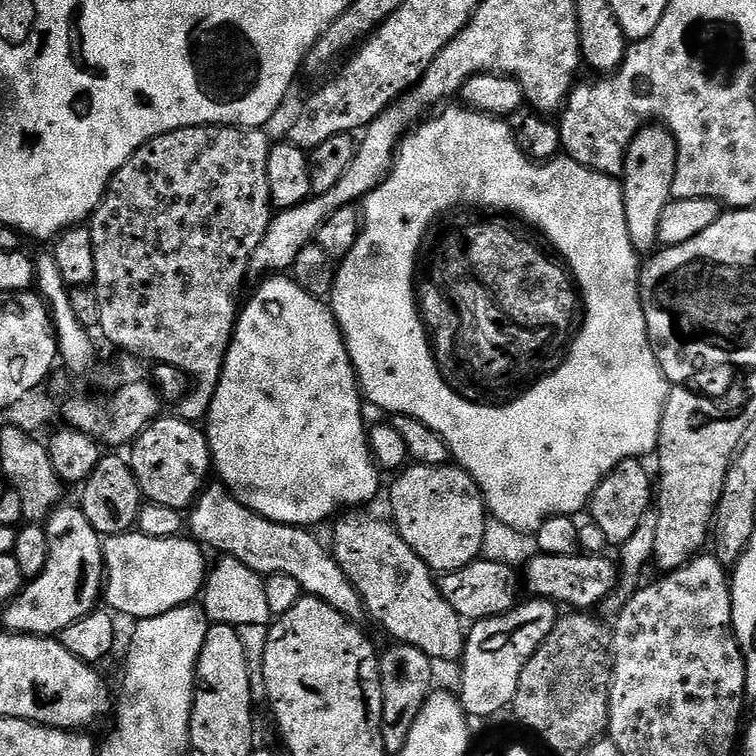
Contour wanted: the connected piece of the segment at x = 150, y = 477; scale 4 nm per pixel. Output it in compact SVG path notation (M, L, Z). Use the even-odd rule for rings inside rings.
M161 415L148 425L148 429L130 445L132 473L145 501L167 508L187 509L204 491L213 471L208 437L192 424Z

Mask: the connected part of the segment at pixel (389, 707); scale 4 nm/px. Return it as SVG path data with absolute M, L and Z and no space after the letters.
M399 642L391 645L379 653L380 662L380 689L382 690L382 722L380 733L384 743L384 751L388 754L398 754L406 746L410 738L410 730L414 726L414 718L424 705L424 699L428 693L433 691L432 657L425 654L423 647L415 644L401 644Z

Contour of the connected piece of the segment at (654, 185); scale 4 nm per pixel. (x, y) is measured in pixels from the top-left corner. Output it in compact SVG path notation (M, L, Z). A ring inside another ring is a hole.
M645 126L632 139L624 153L622 187L626 230L637 253L651 253L658 244L658 222L662 222L662 210L666 210L672 199L674 174L676 173L676 139L663 126ZM653 247L653 248L652 248ZM652 248L652 249L651 249Z

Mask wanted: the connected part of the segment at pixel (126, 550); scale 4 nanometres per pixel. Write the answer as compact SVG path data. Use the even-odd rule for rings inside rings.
M133 530L121 536L107 537L103 541L103 546L104 587L102 596L106 604L108 600L107 607L113 613L121 612L124 616L132 616L133 621L154 618L158 614L166 614L166 610L174 610L183 604L193 603L204 591L210 564L204 561L205 549L191 538L145 536L143 532Z

